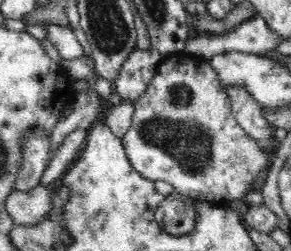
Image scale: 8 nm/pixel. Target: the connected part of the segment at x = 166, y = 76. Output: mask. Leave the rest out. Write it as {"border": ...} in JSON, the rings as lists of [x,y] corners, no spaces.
{"border":[[[185,51],[164,55],[163,61],[158,65],[157,71],[151,83],[148,85],[148,90],[134,104],[135,109],[132,117],[132,125],[130,125],[130,129],[126,131],[126,135],[122,139],[130,164],[134,167],[135,171],[142,174],[142,177],[148,178],[153,182],[158,181],[158,179],[166,181],[170,185],[173,185],[174,191],[184,194],[184,196],[190,199],[211,202],[212,204],[228,205],[233,199],[245,200],[249,198],[252,193],[251,185],[253,181],[260,175],[261,171],[266,171],[271,166],[270,153],[266,153],[265,147],[250,138],[242,127],[240,127],[240,124],[235,120],[234,114],[232,113],[231,104],[232,102],[230,102],[227,87],[219,81],[218,72],[212,68],[208,60],[204,58],[200,59],[198,56],[191,56]]]}

